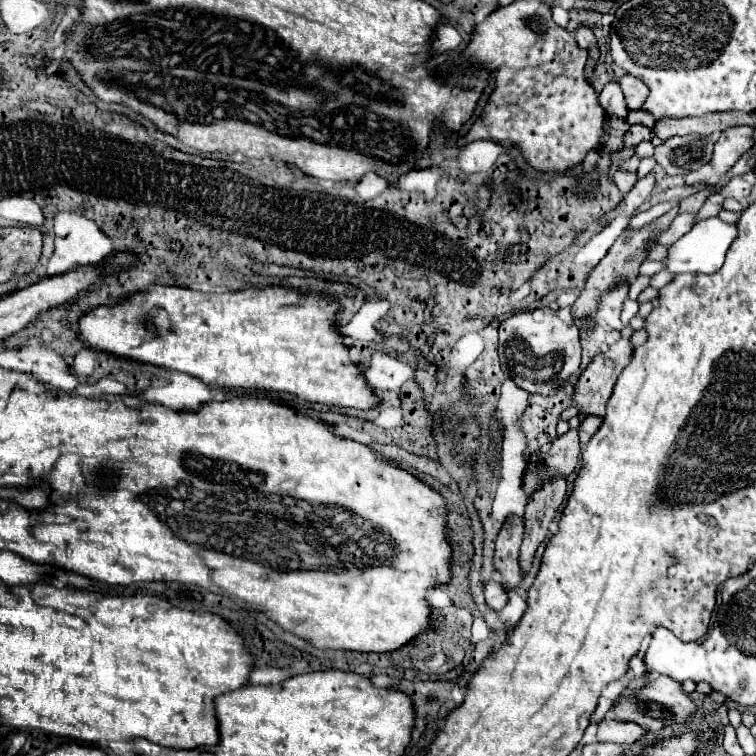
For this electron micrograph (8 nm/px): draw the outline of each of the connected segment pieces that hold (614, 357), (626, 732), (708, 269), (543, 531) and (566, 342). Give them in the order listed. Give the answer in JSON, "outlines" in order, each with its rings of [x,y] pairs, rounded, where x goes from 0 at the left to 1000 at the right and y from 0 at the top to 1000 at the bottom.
{"outlines":[[[[820,448],[804,459],[804,464],[791,467],[759,509],[757,528],[770,541],[767,554],[778,549],[799,552],[802,530],[810,522],[810,512],[823,493],[823,488],[836,475],[836,459],[831,448]]],[[[799,951],[791,959],[788,978],[791,980],[810,980],[817,985],[833,985],[844,980],[854,964],[847,964],[841,956],[825,956],[825,954],[812,954],[812,951]]],[[[950,287],[923,292],[905,313],[899,313],[892,324],[886,324],[884,337],[878,343],[878,358],[886,361],[944,361],[958,351],[958,337],[966,321],[974,316],[974,300],[960,298]]],[[[733,634],[730,639],[722,639],[712,652],[706,652],[698,660],[696,681],[693,681],[696,702],[693,702],[693,718],[688,726],[688,753],[693,761],[704,750],[709,726],[725,710],[728,705],[725,694],[735,684],[746,660],[749,660],[749,634]]],[[[712,406],[712,409],[704,409],[704,411],[688,411],[688,414],[672,419],[669,425],[661,427],[661,459],[659,459],[659,470],[661,470],[661,478],[664,478],[667,493],[675,496],[685,507],[685,512],[696,515],[698,520],[733,522],[735,520],[733,504],[714,507],[714,504],[704,504],[704,501],[696,501],[696,499],[680,493],[680,454],[688,454],[688,464],[693,459],[698,464],[698,470],[704,467],[701,472],[709,472],[709,475],[717,475],[717,472],[722,472],[728,467],[743,467],[746,485],[741,491],[741,501],[754,499],[767,485],[770,451],[767,451],[767,435],[765,435],[765,430],[757,422],[757,409],[754,406],[735,409],[735,411],[728,409],[728,406]]]]}

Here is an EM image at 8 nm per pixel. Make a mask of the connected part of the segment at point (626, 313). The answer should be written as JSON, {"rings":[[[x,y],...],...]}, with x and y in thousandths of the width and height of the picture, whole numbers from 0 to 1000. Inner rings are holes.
{"rings":[[[828,396],[828,398],[825,398],[825,403],[823,403],[823,417],[820,417],[823,427],[825,427],[825,430],[831,430],[831,425],[833,425],[841,414],[844,414],[844,401],[841,401],[841,398],[836,398],[836,396]]]}

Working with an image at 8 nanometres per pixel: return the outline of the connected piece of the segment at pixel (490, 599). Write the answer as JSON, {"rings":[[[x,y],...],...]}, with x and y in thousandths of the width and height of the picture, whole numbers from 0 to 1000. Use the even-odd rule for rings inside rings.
{"rings":[[[646,769],[643,774],[640,774],[640,787],[643,787],[643,798],[651,803],[651,806],[664,806],[667,800],[669,800],[669,795],[672,795],[672,787],[669,787],[669,782],[664,779],[664,774],[661,771],[656,771],[656,769]]]}

